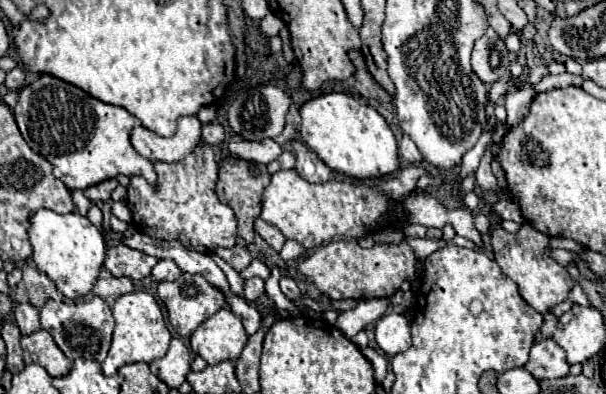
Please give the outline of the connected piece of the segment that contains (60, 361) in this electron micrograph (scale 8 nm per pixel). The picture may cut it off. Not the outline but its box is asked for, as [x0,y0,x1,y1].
[21,330,71,376]

